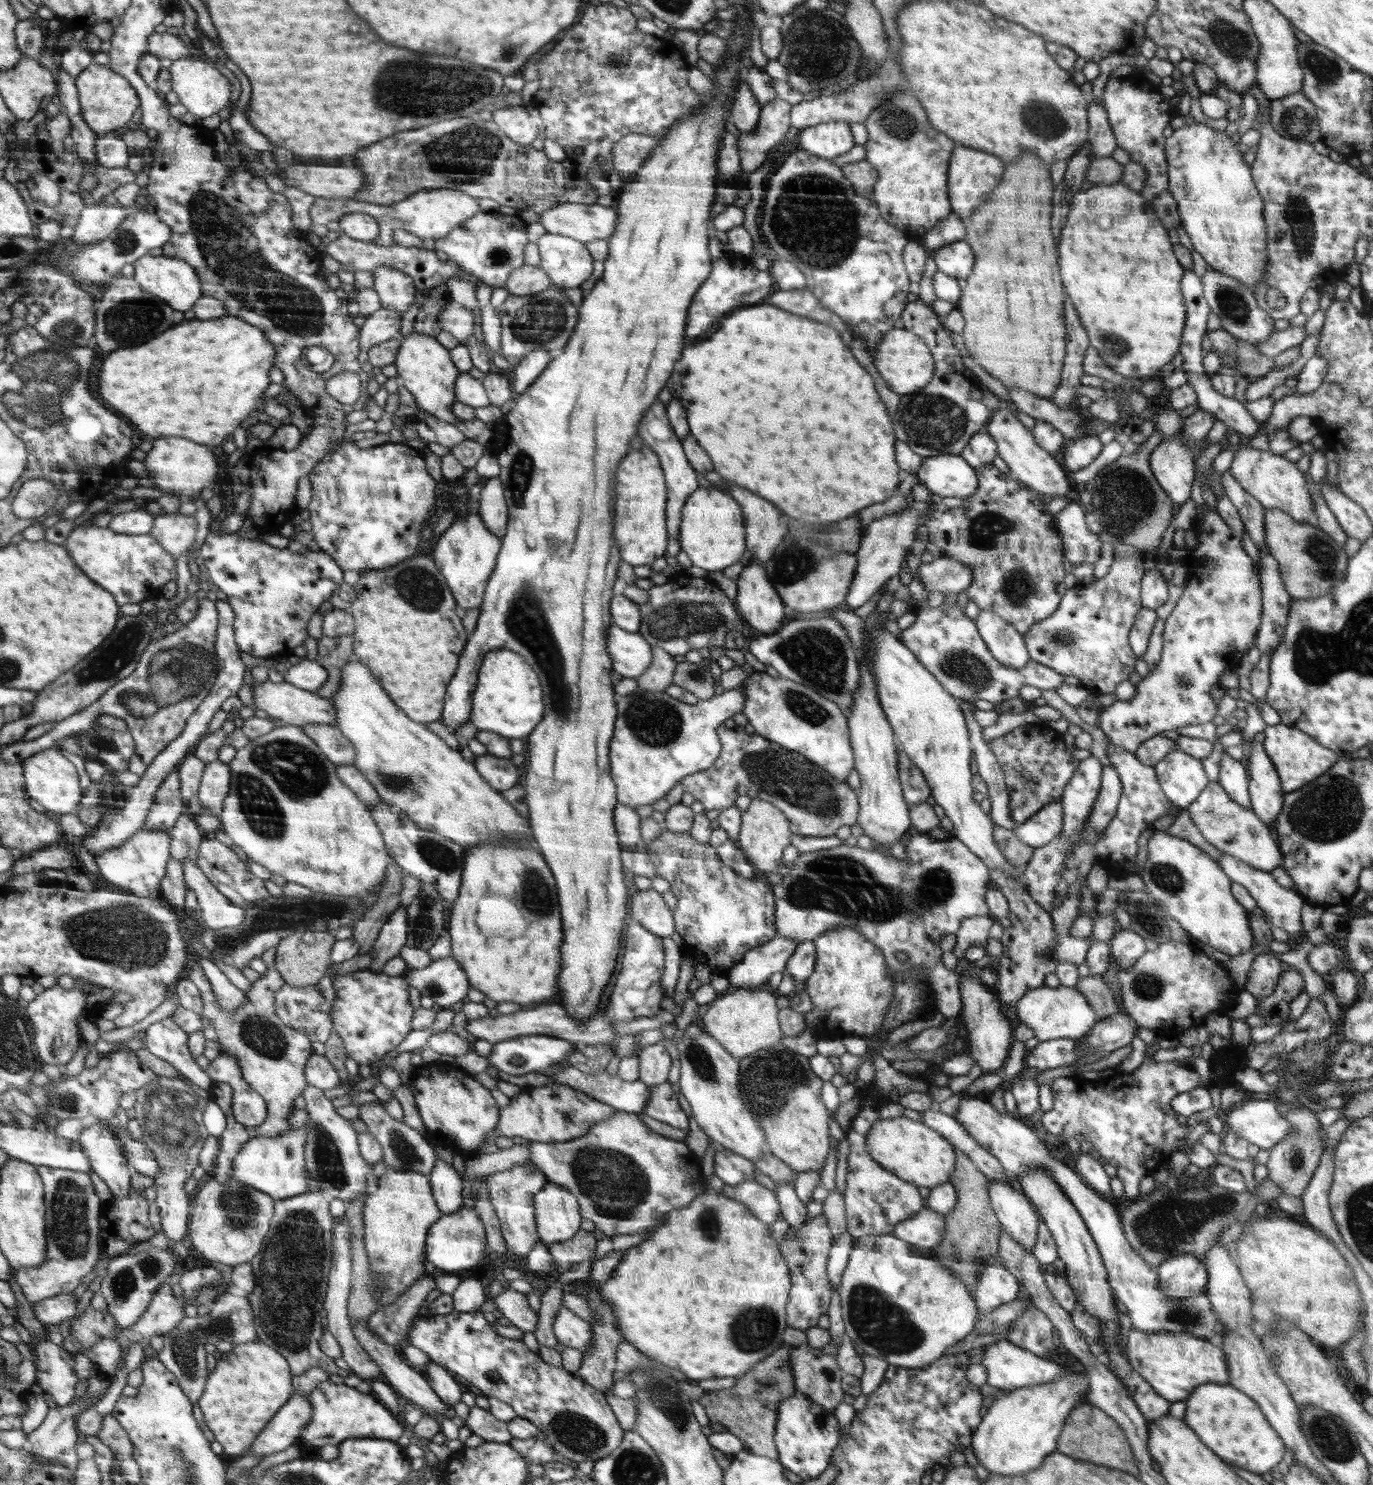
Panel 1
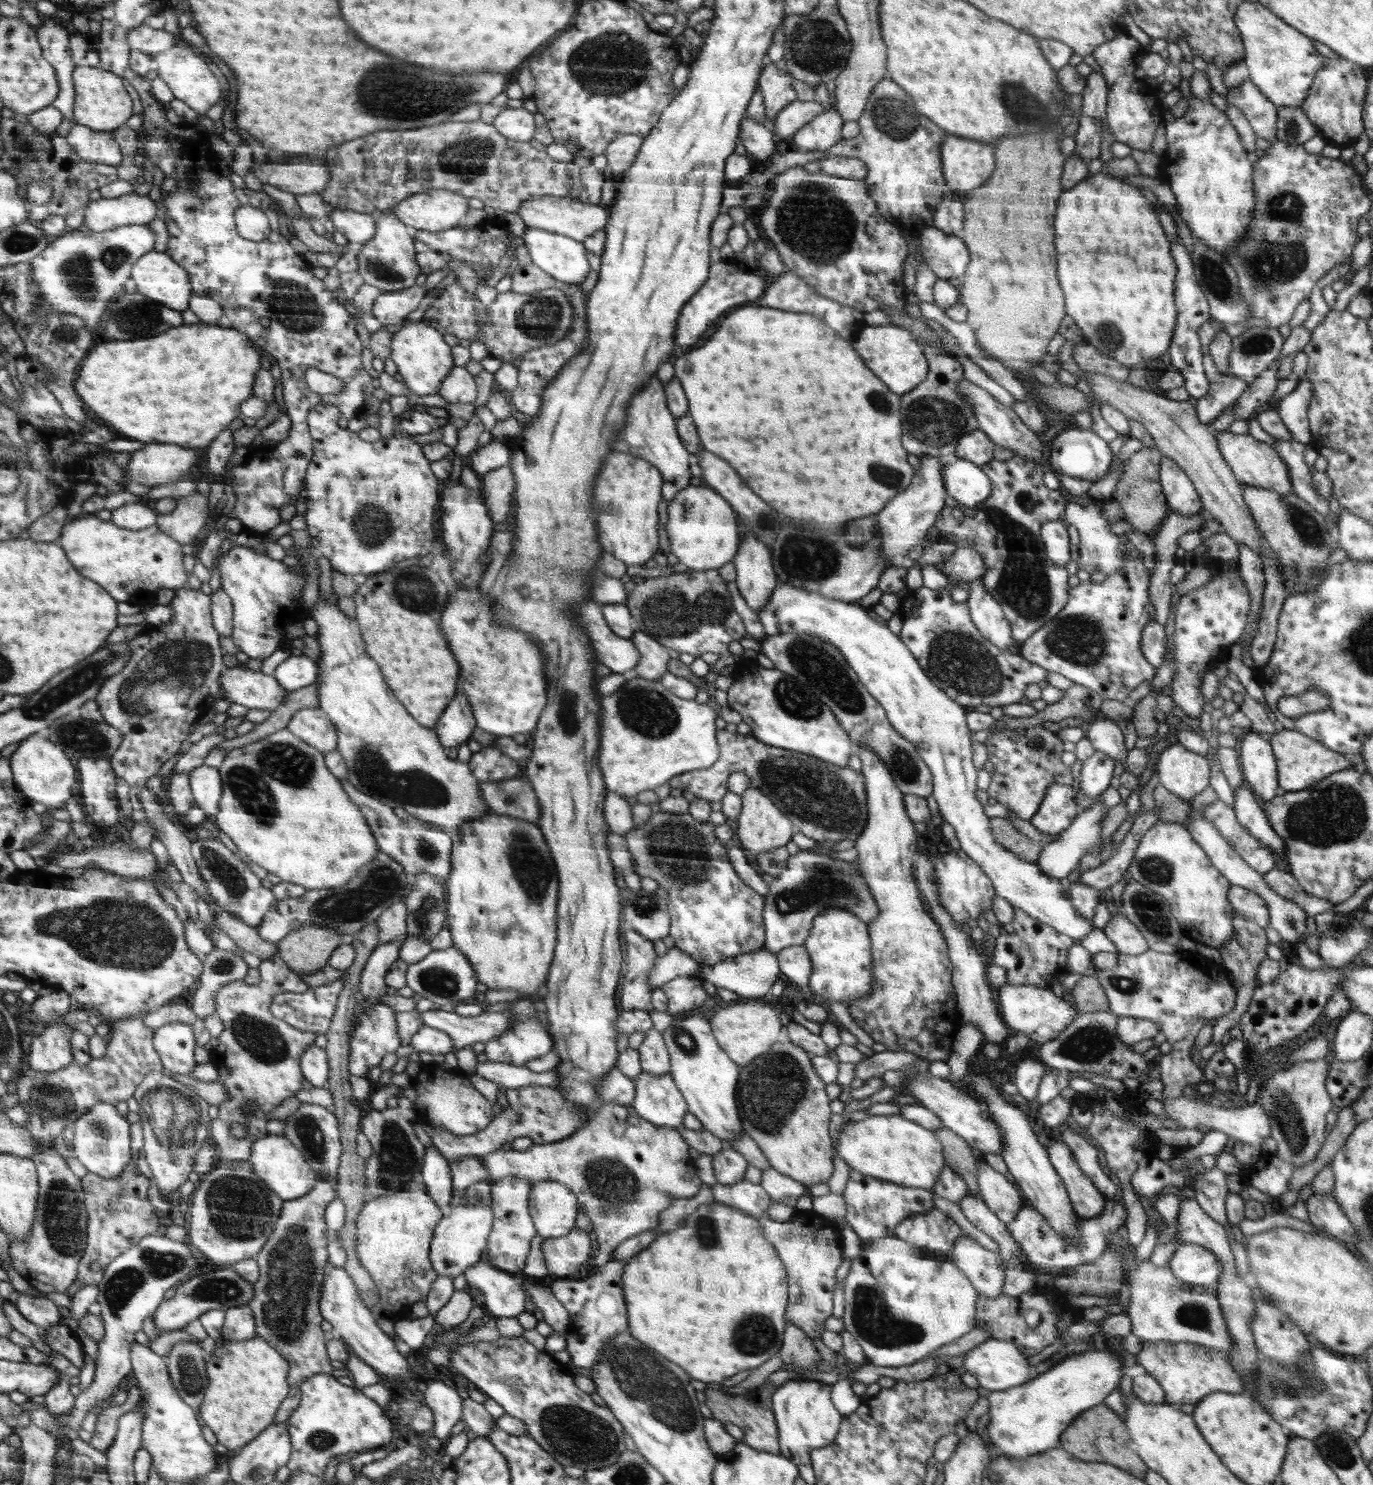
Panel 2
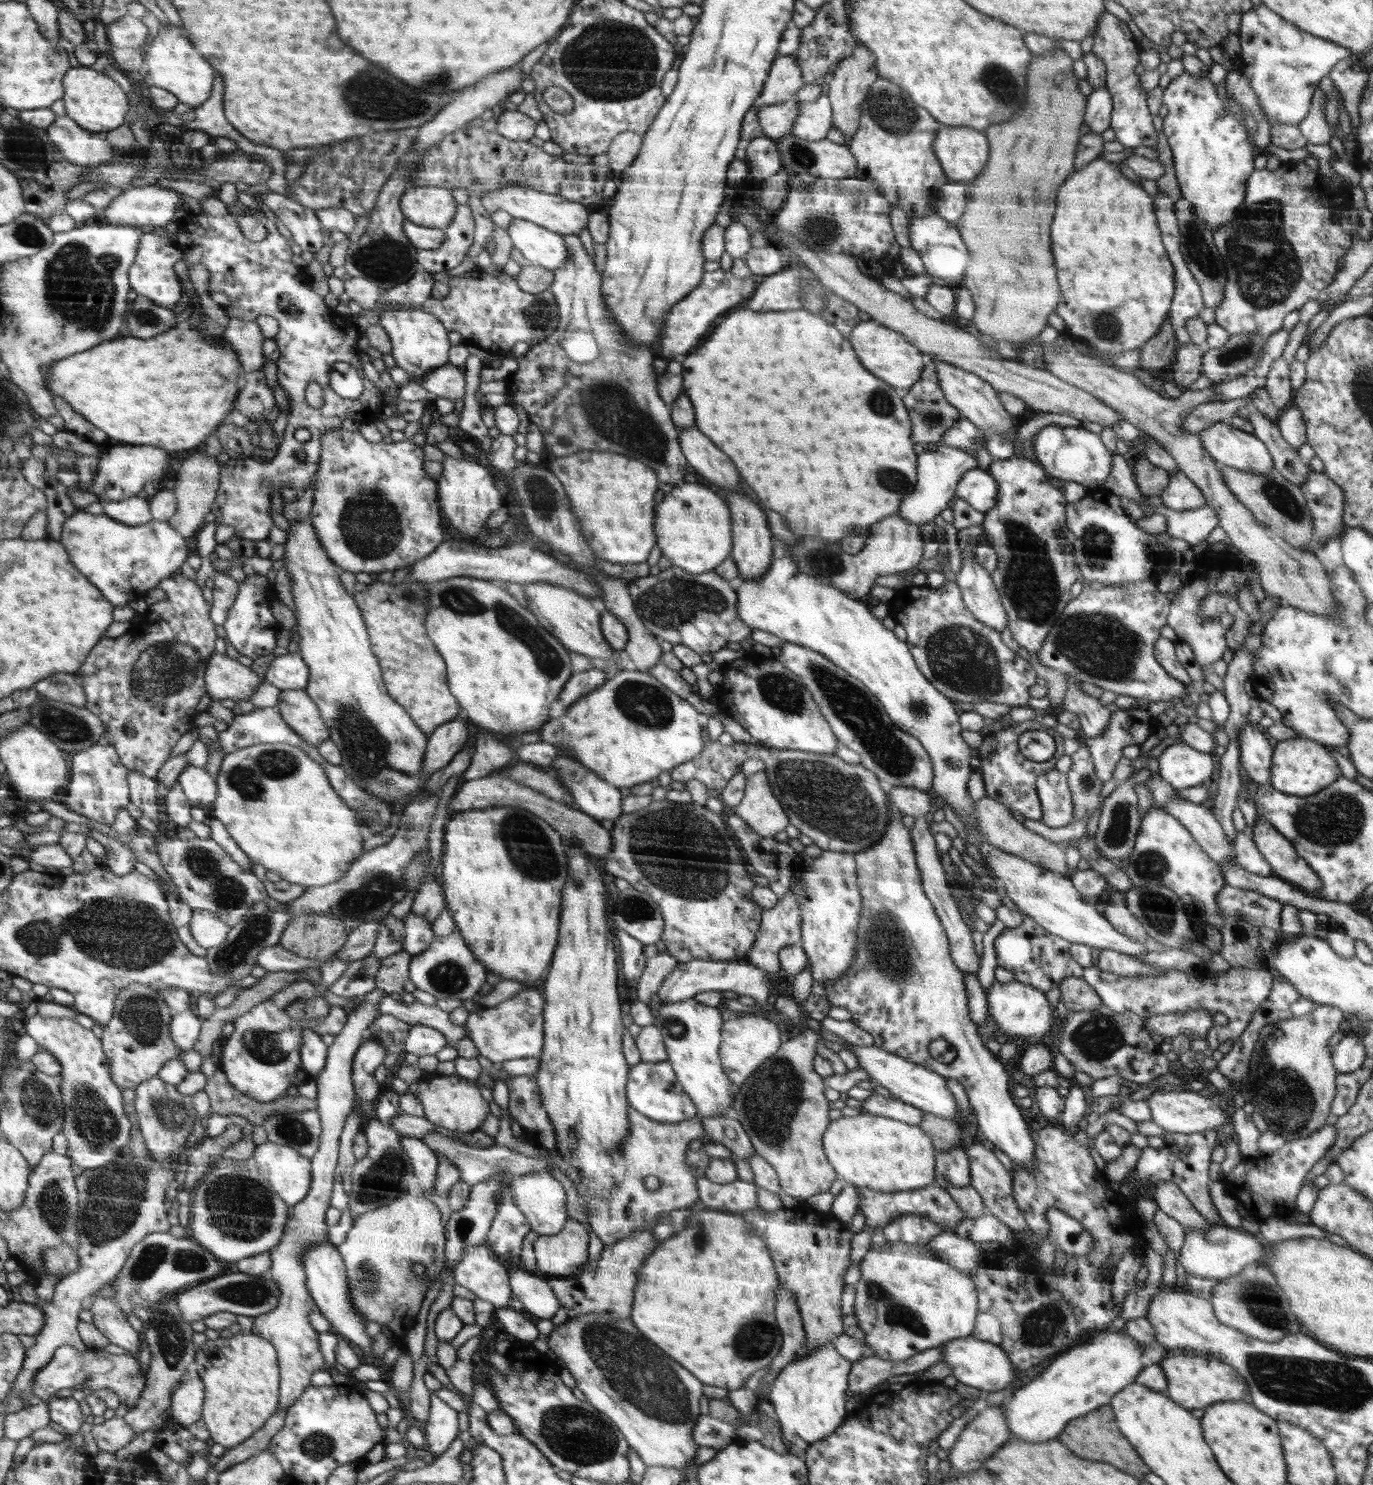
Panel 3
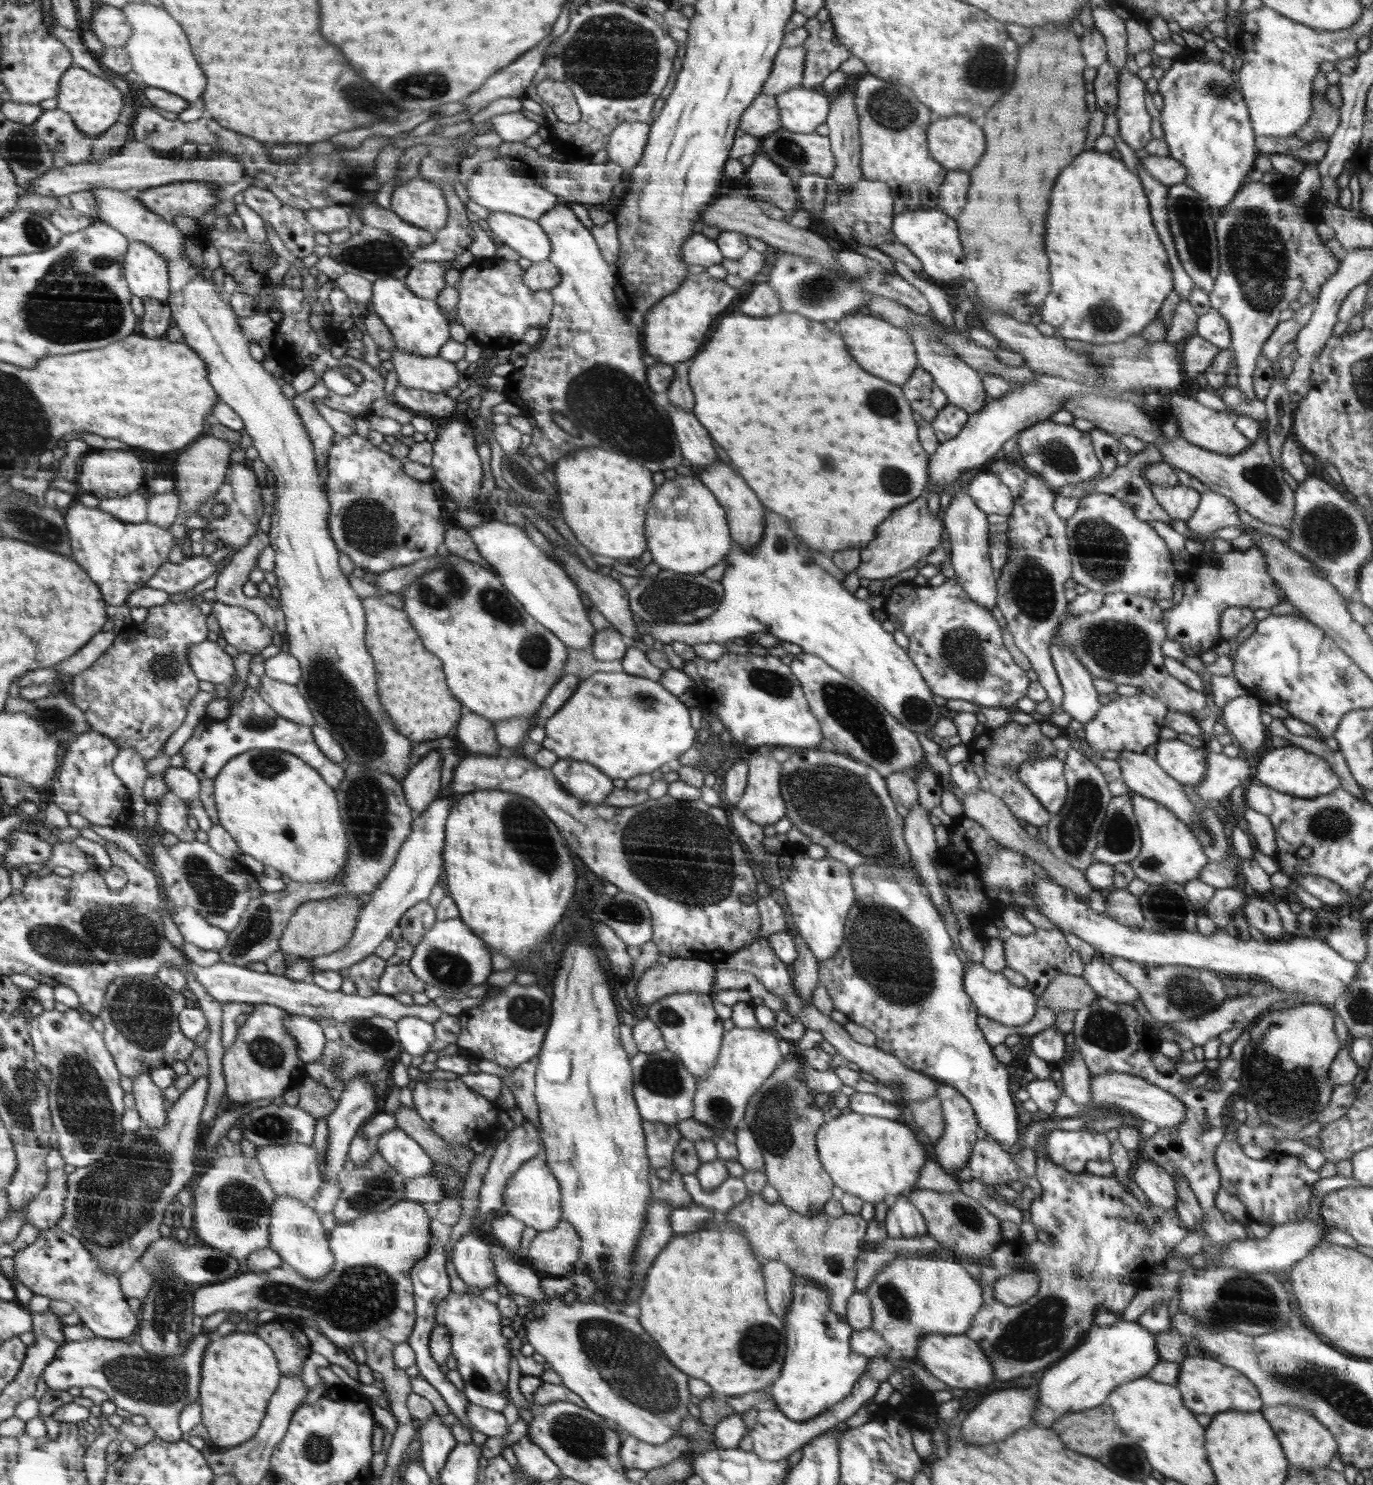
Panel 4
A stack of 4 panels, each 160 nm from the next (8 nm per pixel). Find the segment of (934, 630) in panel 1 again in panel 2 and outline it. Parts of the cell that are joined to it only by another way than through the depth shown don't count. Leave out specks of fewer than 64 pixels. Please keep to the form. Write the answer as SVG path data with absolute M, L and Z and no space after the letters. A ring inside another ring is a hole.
M922 585L914 590L908 589L908 593L900 598L900 602L901 609L898 610L898 613L903 617L904 623L898 636L916 657L930 682L936 688L940 688L951 700L956 701L957 704L966 709L973 709L979 705L992 708L1021 703L1025 698L1027 687L1046 680L1047 668L1024 660L1024 657L1020 658L1020 654L1015 655L1009 650L1001 650L992 641L982 636L980 629L973 623L967 601L954 601L951 593L945 588L932 590L932 588L926 588Z

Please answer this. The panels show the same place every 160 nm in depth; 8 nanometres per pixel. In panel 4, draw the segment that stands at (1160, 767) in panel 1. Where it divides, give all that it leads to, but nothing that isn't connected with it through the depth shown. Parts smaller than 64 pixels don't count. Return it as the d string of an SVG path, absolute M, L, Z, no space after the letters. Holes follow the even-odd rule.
M1174 740L1157 742L1156 763L1180 784L1197 784L1206 774L1207 760L1204 748L1195 748Z

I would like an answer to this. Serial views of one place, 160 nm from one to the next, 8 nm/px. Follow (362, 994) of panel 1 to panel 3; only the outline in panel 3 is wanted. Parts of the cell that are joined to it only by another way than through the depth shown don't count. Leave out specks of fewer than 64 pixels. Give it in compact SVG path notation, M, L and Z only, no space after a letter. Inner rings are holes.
M368 1039L358 1048L353 1062L352 1079L355 1086L355 1108L361 1114L361 1124L373 1118L375 1104L380 1092L378 1081L374 1077L374 1071L385 1060L385 1048L380 1041Z

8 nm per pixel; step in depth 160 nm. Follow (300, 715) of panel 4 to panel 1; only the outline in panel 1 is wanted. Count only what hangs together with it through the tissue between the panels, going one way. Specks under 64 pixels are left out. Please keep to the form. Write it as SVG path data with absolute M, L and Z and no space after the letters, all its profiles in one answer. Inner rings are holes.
M310 724L302 727L306 736L314 741L335 765L350 764L354 765L354 746L346 740L346 736L340 732L338 727L324 724Z

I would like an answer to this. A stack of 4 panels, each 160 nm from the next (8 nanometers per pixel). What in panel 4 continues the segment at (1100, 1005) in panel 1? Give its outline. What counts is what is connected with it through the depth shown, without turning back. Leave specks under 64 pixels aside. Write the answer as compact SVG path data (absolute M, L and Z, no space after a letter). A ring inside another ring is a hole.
M1059 974L1050 982L1041 996L1038 996L1038 1005L1045 1004L1058 1014L1090 1006L1097 997L1082 976Z

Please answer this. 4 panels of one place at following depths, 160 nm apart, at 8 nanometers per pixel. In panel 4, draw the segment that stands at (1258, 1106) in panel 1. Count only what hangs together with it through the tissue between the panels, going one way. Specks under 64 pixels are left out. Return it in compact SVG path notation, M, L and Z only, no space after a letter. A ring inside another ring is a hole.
M1108 1072L1094 1074L1091 1077L1091 1100L1098 1104L1106 1104L1116 1108L1125 1108L1136 1117L1154 1122L1159 1128L1176 1126L1185 1119L1185 1104L1174 1093L1168 1092L1155 1084L1138 1076L1125 1072Z

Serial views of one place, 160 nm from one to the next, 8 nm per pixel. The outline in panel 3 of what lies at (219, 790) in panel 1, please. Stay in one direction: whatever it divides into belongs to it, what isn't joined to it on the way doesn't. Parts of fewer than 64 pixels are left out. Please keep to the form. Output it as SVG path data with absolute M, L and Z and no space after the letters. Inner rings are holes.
M189 766L179 774L177 783L181 784L190 804L202 808L208 815L212 813L218 784L204 767Z

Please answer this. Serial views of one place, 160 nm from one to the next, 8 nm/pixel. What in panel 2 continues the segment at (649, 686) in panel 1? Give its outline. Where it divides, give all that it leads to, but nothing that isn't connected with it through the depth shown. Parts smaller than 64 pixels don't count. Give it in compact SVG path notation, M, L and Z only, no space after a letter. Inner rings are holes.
M636 628L630 640L641 652L641 658L639 658L639 663L634 668L633 674L638 677L648 678L648 680L659 681L662 675L667 672L671 660L668 649L654 637L636 631Z

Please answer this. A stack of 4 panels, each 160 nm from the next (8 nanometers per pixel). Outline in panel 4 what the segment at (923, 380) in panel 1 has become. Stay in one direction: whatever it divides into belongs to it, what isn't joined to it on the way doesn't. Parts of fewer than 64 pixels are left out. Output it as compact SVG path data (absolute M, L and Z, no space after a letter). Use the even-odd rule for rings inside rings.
M858 312L854 316L844 315L834 322L833 326L838 332L842 332L846 344L850 344L850 352L858 356L858 364L862 364L862 368L866 368L866 372L873 373L874 376L882 377L901 387L913 376L915 368L918 367L913 340L910 340L909 334L904 329L897 328L889 321Z

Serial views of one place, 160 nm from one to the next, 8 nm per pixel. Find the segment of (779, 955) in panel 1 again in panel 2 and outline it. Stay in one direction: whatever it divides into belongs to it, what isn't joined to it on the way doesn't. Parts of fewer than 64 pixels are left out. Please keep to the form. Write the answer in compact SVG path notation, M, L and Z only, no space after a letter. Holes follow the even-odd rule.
M762 947L757 951L748 952L746 955L736 956L734 959L726 959L716 965L700 965L700 970L697 974L694 974L694 978L702 983L710 982L715 987L727 988L732 992L736 992L741 999L766 999L770 997L772 985L778 978L782 978L776 956L777 954L772 954L772 952L768 952L768 949Z

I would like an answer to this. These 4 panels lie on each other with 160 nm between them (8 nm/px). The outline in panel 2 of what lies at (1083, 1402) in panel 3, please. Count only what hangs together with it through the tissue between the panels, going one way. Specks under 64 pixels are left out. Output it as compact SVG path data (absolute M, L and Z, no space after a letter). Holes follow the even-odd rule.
M1090 1350L1067 1357L1064 1361L1057 1363L1021 1386L1005 1391L990 1391L987 1398L990 1421L986 1425L986 1430L992 1446L1000 1450L1000 1454L1003 1456L1013 1456L1013 1458L1027 1458L1032 1454L1040 1454L1048 1448L1054 1448L1054 1444L1058 1444L1058 1440L1060 1440L1060 1434L1081 1412L1102 1403L1109 1392L1119 1385L1124 1370L1120 1359L1114 1352Z

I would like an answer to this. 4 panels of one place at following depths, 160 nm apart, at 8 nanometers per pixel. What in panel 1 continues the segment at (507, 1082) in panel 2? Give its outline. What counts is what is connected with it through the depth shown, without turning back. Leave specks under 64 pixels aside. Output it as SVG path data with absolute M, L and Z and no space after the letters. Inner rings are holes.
M564 1064L562 1071L556 1073L552 1083L581 1090L590 1098L624 1112L642 1113L651 1095L649 1085L639 1078L626 1082L618 1075L608 1075L605 1070L588 1076L568 1064Z

